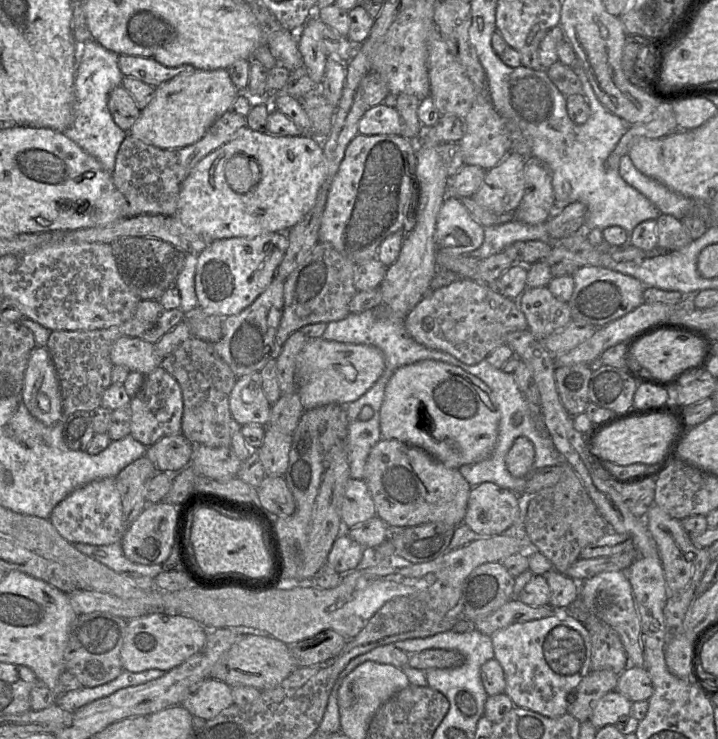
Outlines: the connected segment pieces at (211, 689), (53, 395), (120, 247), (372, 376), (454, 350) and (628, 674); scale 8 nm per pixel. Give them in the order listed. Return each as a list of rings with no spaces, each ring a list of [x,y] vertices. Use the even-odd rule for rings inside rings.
[[[206,679],[183,701],[193,716],[210,720],[234,704],[232,687],[223,681]]]
[[[35,347],[24,373],[22,400],[30,414],[45,425],[63,417],[55,366],[46,347]]]
[[[121,237],[110,244],[122,274],[131,284],[162,288],[163,291],[175,286],[187,255],[170,243],[155,237]]]
[[[310,338],[297,359],[296,391],[305,410],[328,404],[347,405],[362,396],[379,379],[384,368],[384,354],[375,346]]]
[[[460,278],[447,286],[430,291],[404,318],[407,333],[425,347],[447,352],[468,365],[475,365],[485,359],[498,346],[506,344],[507,335],[514,331],[528,329],[525,315],[518,300],[505,297],[483,283],[469,278]]]
[[[628,666],[618,677],[616,689],[631,702],[647,701],[653,686],[645,667]]]

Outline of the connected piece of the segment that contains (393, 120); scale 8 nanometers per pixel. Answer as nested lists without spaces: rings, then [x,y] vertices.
[[[381,103],[368,108],[359,121],[358,130],[362,135],[401,135],[400,114],[395,107]]]

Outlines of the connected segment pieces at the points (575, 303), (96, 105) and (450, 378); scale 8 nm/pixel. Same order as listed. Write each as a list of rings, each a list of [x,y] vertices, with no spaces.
[[[594,266],[579,267],[572,276],[574,291],[567,303],[574,321],[585,321],[596,327],[602,327],[644,303],[645,286],[632,276],[605,267]]]
[[[93,39],[78,45],[74,119],[63,134],[95,157],[106,171],[112,173],[117,152],[128,135],[116,125],[108,108],[110,92],[117,86],[121,86],[124,78],[118,66],[119,55],[105,49]]]
[[[421,360],[396,369],[386,385],[380,408],[382,439],[396,439],[418,447],[454,469],[488,458],[497,440],[498,425],[499,410],[490,388],[462,368],[436,360]]]

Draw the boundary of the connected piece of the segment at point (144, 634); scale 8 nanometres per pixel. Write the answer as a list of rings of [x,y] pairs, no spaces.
[[[163,612],[149,613],[128,620],[126,636],[121,649],[124,670],[139,673],[149,669],[168,672],[198,653],[205,645],[208,629],[196,620]]]

